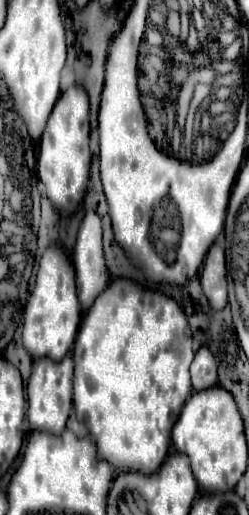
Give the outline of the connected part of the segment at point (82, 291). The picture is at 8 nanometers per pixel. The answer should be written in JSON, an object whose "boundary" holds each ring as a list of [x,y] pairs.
{"boundary":[[[87,211],[77,233],[73,249],[73,265],[77,271],[77,293],[83,311],[93,305],[93,299],[109,285],[109,273],[103,251],[103,225],[95,211]]]}

